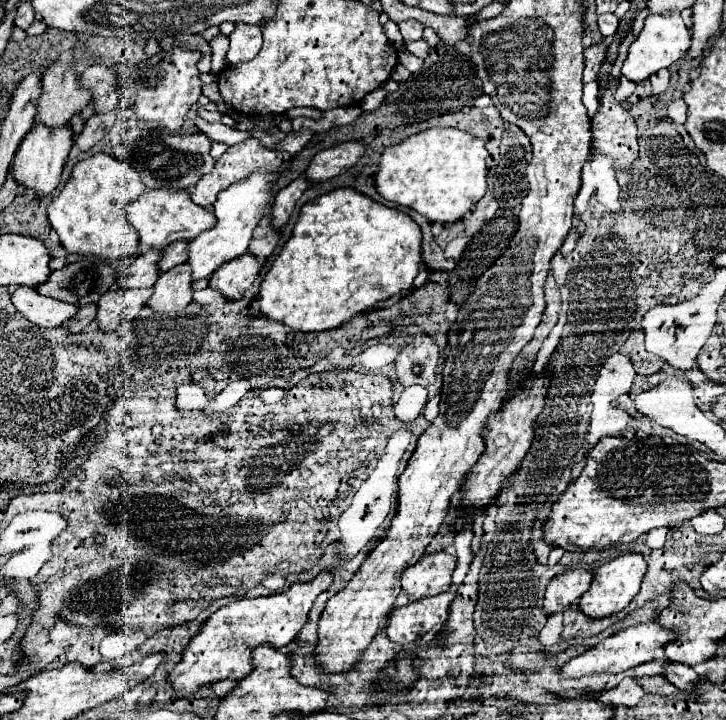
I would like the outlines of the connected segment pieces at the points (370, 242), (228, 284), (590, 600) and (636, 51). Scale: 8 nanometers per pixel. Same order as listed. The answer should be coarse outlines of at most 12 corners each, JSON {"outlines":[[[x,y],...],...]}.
{"outlines":[[[351,188],[301,208],[259,308],[339,328],[407,294],[421,228]],[[253,256],[221,264],[209,278],[227,300],[241,300],[259,274]],[[637,552],[595,572],[579,610],[617,614],[639,592],[647,564]],[[679,12],[649,14],[623,76],[643,82],[691,48]]]}

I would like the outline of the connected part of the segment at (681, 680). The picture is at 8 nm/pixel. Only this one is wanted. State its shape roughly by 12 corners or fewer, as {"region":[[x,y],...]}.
{"region":[[663,664],[665,678],[679,690],[689,690],[697,682],[691,666]]}

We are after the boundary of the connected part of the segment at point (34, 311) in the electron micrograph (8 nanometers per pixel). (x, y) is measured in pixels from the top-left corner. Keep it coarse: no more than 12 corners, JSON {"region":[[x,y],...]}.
{"region":[[19,286],[11,302],[21,316],[43,328],[61,326],[77,306]]}

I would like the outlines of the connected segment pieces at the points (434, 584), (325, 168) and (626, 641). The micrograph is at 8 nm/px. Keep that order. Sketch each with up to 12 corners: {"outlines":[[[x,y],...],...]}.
{"outlines":[[[425,554],[401,576],[411,600],[437,596],[451,586],[457,558]],[[343,142],[313,156],[305,178],[331,180],[361,156],[361,142]],[[657,622],[631,626],[577,654],[559,678],[619,674],[675,640]]]}

